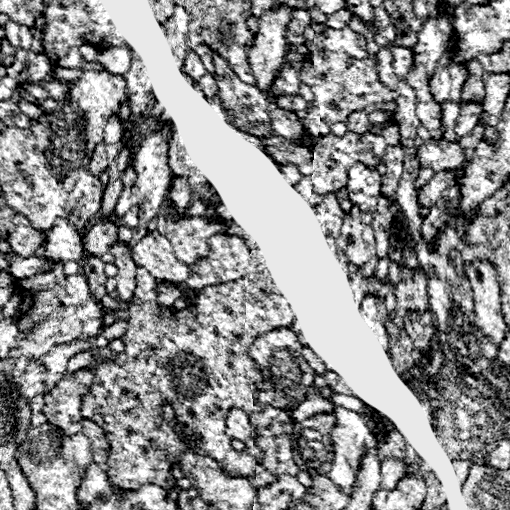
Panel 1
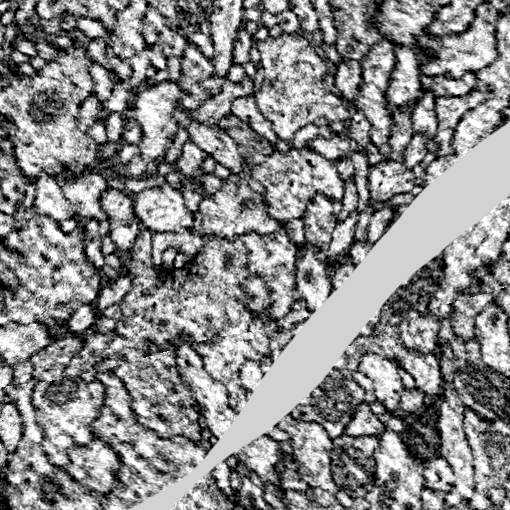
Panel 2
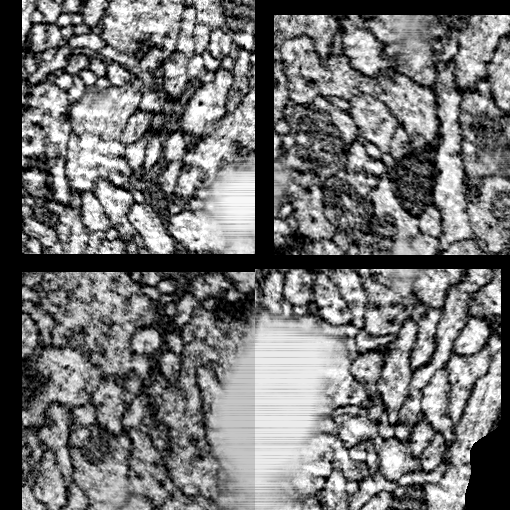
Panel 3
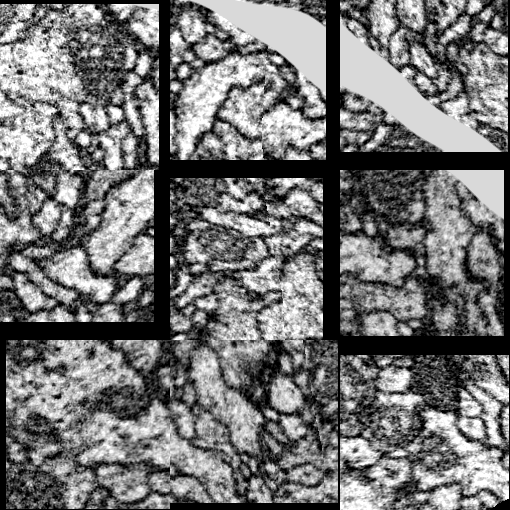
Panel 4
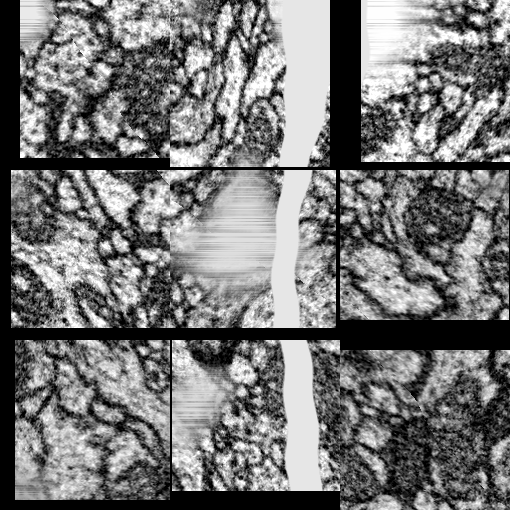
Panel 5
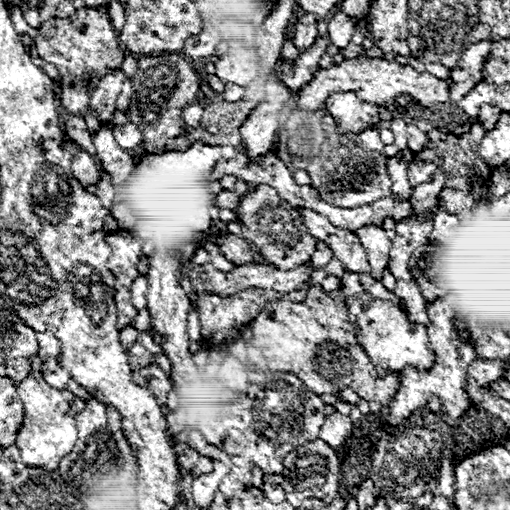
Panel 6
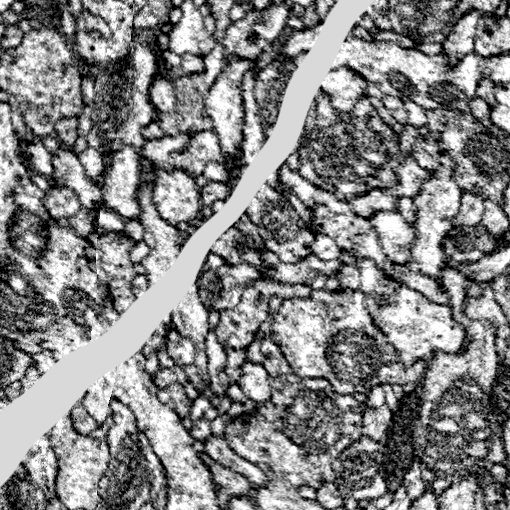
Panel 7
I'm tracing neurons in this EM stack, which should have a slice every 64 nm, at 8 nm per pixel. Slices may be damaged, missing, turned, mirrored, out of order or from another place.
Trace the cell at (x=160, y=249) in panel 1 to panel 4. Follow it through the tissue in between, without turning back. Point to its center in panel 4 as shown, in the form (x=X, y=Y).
(x=149, y=255)

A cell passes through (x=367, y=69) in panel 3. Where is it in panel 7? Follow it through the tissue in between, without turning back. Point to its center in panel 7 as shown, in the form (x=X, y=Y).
(x=419, y=328)

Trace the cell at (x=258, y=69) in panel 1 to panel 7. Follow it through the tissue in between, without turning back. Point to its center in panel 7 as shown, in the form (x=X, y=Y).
(x=225, y=107)

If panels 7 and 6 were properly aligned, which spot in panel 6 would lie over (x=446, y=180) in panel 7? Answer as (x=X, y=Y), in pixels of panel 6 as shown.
(x=425, y=202)

